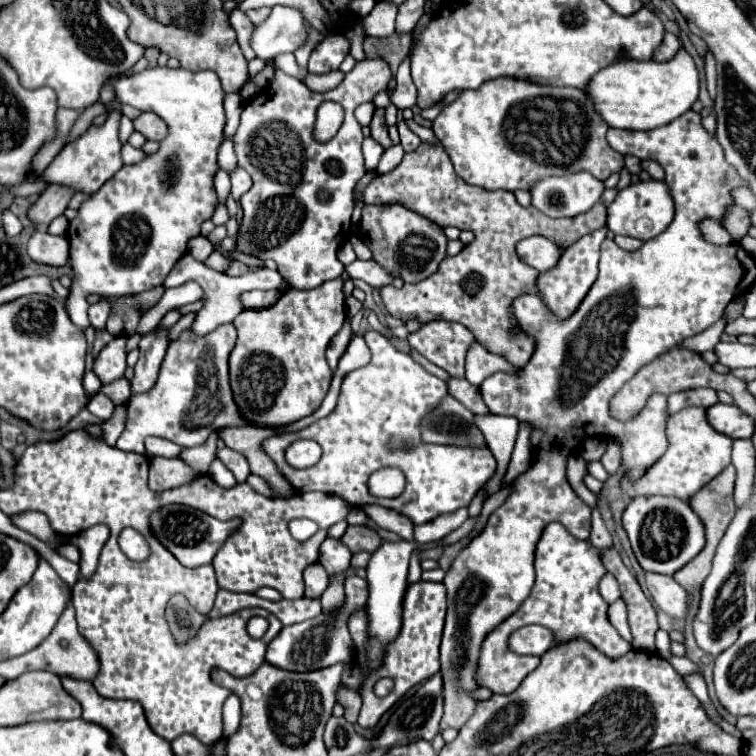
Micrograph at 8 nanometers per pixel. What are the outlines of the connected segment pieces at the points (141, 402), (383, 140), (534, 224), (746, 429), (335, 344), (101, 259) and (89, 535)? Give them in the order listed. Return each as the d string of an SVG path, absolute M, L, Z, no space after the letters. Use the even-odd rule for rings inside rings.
M233 323L219 325L215 331L207 335L197 335L191 329L185 329L179 339L171 341L167 355L161 363L161 371L157 383L147 393L131 395L129 399L129 415L125 433L117 439L117 449L135 451L145 455L143 441L147 437L165 437L181 447L197 447L203 445L215 423L228 423L229 427L245 426L249 423L239 411L239 405L233 399L233 391L229 385L229 355L237 341L237 329ZM197 379L199 379L199 419L187 419L189 407L197 395Z
M375 109L373 121L371 121L371 137L381 143L383 147L391 147L391 139L387 133L387 123L385 123L385 109Z
M439 141L423 143L419 149L405 153L403 161L393 171L377 175L365 189L365 203L399 203L442 228L455 226L475 233L473 243L465 245L459 255L443 259L439 269L421 283L405 283L399 289L385 285L379 293L391 317L401 321L419 319L421 323L433 319L457 321L465 325L479 343L487 345L491 353L507 355L517 367L527 365L533 353L533 339L525 337L523 331L519 331L519 339L507 335L507 331L517 325L509 315L509 305L523 293L539 295L539 291L535 291L535 275L539 275L539 271L527 267L517 257L515 243L531 235L543 235L553 243L569 247L583 235L603 227L607 219L607 211L601 203L577 217L553 219L535 207L521 207L511 191L473 187L455 175L451 159Z
M715 403L707 409L707 421L715 431L731 439L749 439L755 431L755 423L751 423L751 417L743 415L743 411L739 411L739 407L735 405Z
M345 321L343 327L341 327L341 331L335 335L335 339L331 339L329 349L327 349L327 361L329 361L329 367L331 367L333 371L335 371L335 367L337 367L339 357L345 353L347 343L351 341L351 337L353 337L351 325L349 325L349 321Z
M147 67L133 75L109 77L115 99L123 105L131 105L139 111L153 111L169 125L169 141L161 141L157 153L149 155L137 165L125 165L115 173L115 179L103 183L103 187L91 195L81 207L77 219L71 221L67 235L71 243L71 269L73 283L65 301L67 313L81 329L89 327L87 297L89 295L133 295L157 287L169 275L171 267L185 255L187 241L199 235L199 227L205 219L211 219L217 205L213 187L213 175L217 167L217 147L223 141L225 111L223 111L223 89L217 87L217 75L213 71L191 73L187 69L169 67Z
M103 525L89 527L87 531L81 531L75 537L71 537L71 543L81 553L81 559L79 559L79 577L81 579L93 577L95 567L97 567L97 559L99 559L99 551L107 539L109 539L109 531Z

